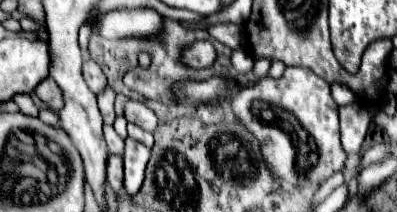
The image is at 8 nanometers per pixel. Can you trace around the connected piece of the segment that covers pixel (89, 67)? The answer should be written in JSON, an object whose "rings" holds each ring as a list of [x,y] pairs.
{"rings":[[[86,60],[82,72],[84,72],[84,80],[86,80],[86,84],[92,88],[94,94],[100,94],[100,92],[106,90],[106,86],[108,86],[106,76],[104,76],[104,72],[100,70],[100,66],[98,66],[96,62]]]}

